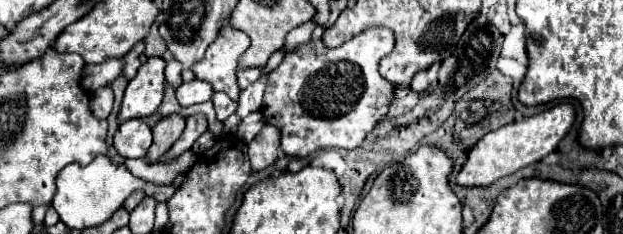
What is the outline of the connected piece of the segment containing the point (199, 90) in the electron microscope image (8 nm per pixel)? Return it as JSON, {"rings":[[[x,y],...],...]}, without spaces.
{"rings":[[[189,81],[189,83],[183,83],[179,89],[177,89],[177,101],[187,107],[187,105],[197,105],[197,103],[205,103],[213,97],[213,87],[205,81]]]}

